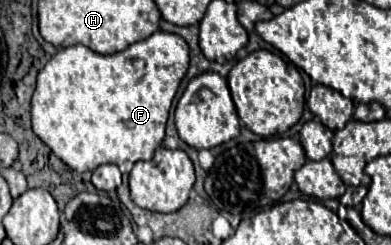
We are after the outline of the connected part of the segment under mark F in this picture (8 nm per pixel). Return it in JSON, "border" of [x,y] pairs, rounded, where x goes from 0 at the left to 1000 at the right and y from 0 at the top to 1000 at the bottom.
{"border":[[[417,122],[381,155],[335,180],[299,220],[248,220],[233,196],[197,180],[151,204],[100,294],[95,351],[79,400],[84,539],[130,604],[130,620],[192,702],[243,694],[258,669],[315,669],[386,653],[422,563],[422,498],[458,335],[483,269],[478,171]]]}

